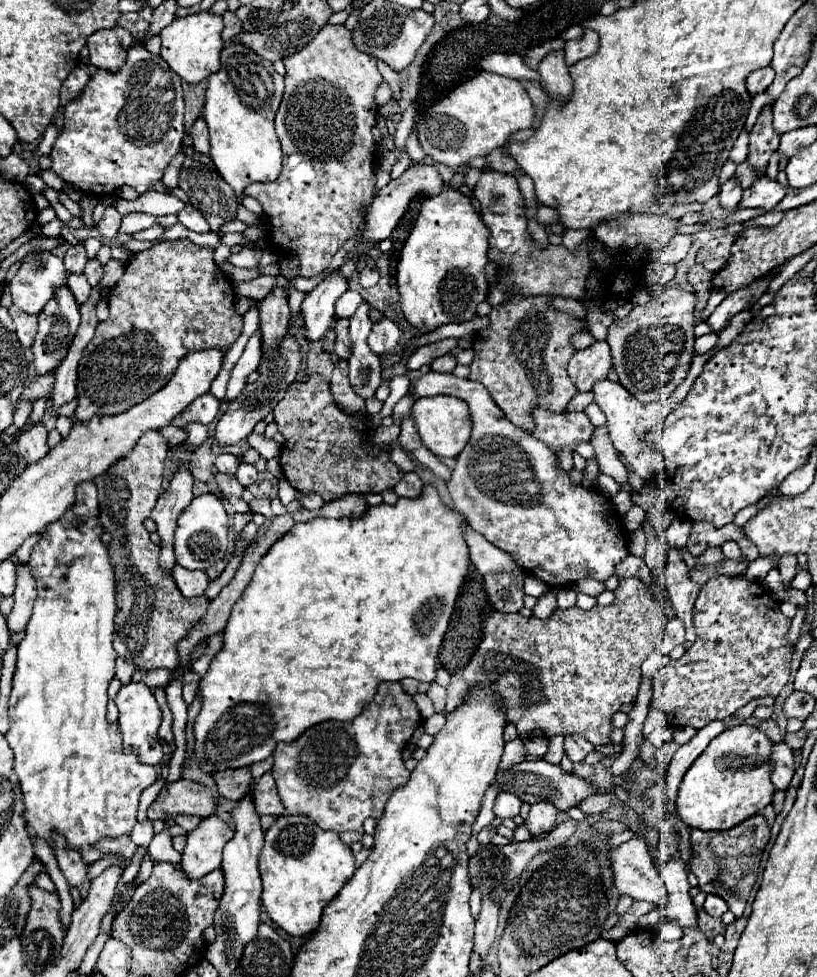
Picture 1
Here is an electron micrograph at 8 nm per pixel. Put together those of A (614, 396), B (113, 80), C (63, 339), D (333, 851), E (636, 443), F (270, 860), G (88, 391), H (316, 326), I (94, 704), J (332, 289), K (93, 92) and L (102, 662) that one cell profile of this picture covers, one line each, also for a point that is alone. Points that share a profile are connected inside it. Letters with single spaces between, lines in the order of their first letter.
A E
B K
C
D F
G
H J
I L

